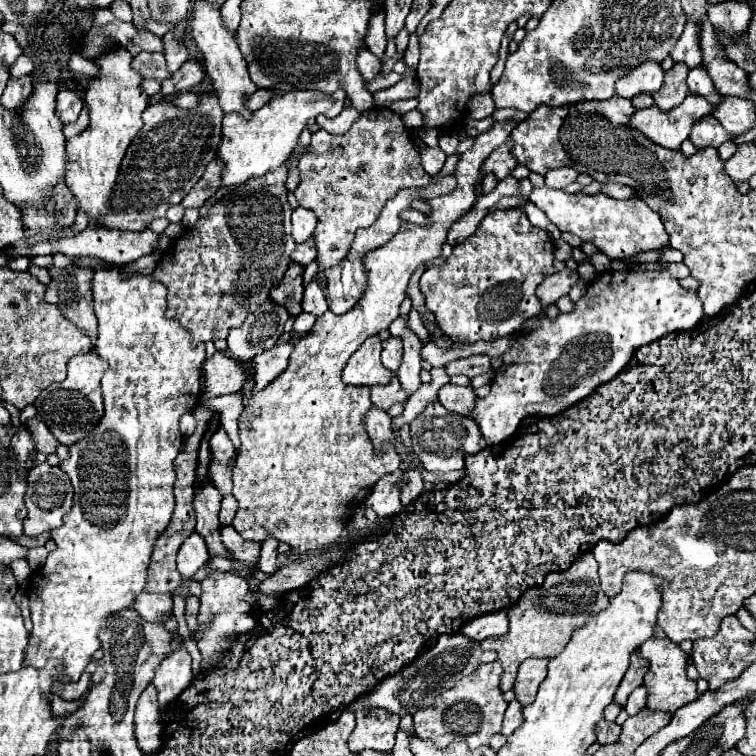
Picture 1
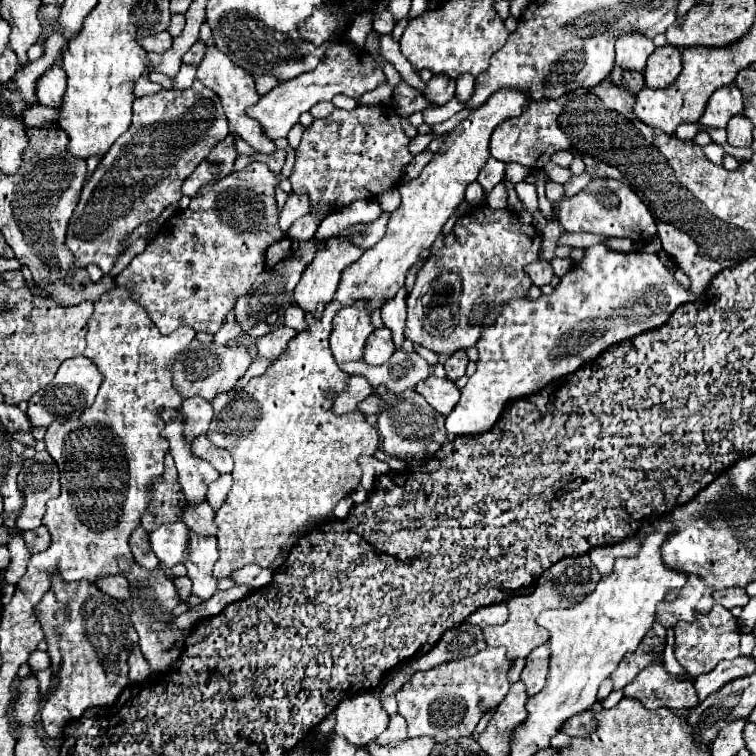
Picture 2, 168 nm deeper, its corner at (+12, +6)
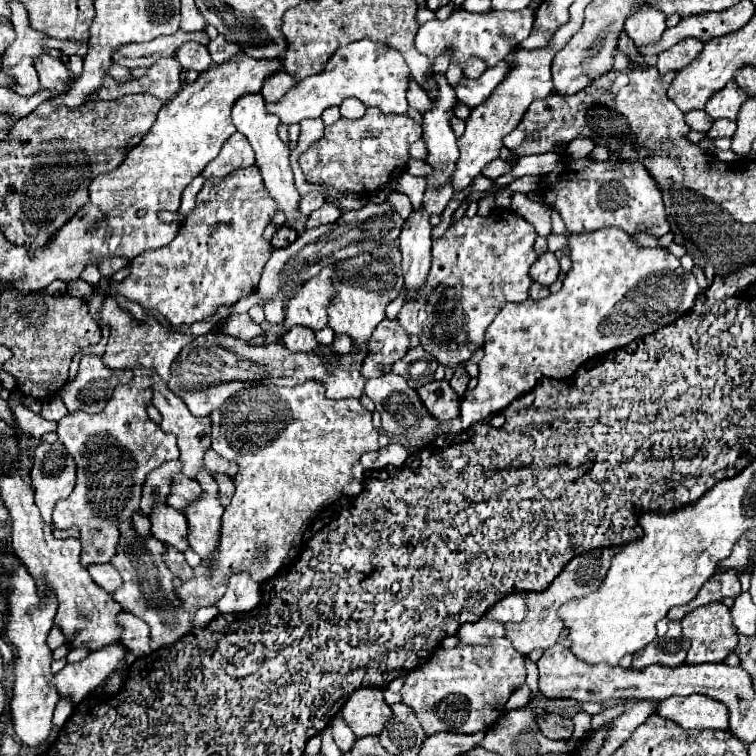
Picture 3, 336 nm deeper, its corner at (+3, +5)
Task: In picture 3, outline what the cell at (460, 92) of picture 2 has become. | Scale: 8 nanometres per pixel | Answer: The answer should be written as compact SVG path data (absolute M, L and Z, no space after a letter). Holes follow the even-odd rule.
M469 58L467 64L465 64L465 68L463 68L463 74L465 74L467 78L471 78L471 80L477 80L485 70L487 70L487 64L485 64L483 60L479 60L479 58Z

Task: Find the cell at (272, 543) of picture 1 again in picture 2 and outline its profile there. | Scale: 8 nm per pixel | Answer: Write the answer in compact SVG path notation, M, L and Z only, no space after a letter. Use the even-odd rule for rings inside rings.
M248 565L248 567L236 569L230 577L236 585L246 585L250 589L262 589L262 587L270 585L272 571L270 569L260 569L256 565Z

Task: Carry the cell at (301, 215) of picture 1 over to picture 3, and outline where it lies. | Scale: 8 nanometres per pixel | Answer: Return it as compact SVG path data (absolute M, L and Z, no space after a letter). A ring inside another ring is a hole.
M309 192L303 200L301 200L301 204L299 204L299 208L301 208L301 214L305 214L305 216L309 216L313 210L317 210L317 208L321 208L325 204L325 200L323 200L323 196L321 196L321 192Z

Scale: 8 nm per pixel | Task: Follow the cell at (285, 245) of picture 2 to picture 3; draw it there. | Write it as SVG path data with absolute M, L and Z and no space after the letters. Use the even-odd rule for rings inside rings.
M283 226L275 232L271 244L273 244L273 248L285 248L285 246L293 244L293 240L297 240L297 232L291 226Z

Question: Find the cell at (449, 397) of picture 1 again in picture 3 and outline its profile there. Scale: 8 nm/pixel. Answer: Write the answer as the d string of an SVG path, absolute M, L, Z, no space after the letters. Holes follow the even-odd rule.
M433 380L417 388L417 394L425 404L425 408L429 410L429 414L433 414L435 418L447 422L459 416L461 400L457 398L457 394L453 394L447 380Z

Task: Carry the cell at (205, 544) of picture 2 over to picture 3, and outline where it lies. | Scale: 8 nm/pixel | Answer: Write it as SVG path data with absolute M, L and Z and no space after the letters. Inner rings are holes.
M201 470L197 482L205 494L201 500L191 504L185 514L189 522L189 544L191 550L201 556L201 562L209 562L213 550L217 550L217 538L221 538L223 506L217 500L217 484L209 472Z

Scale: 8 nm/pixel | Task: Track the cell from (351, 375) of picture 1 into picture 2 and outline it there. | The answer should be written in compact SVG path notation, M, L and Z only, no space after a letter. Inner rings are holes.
M356 301L350 307L342 307L332 321L330 349L336 363L342 361L360 361L364 345L374 325L370 321L366 301Z

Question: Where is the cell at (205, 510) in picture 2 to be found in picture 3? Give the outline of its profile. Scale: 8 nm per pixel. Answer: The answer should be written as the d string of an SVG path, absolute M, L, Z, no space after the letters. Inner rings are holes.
M177 474L177 478L173 480L171 494L169 494L169 506L173 506L175 510L185 514L187 506L197 502L197 498L201 498L199 482L187 478L185 474Z

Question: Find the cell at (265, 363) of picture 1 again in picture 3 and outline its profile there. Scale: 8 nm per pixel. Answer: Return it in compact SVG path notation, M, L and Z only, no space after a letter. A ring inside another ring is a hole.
M293 326L293 330L287 330L281 336L281 342L291 352L311 352L317 346L313 330L305 328L305 326Z

